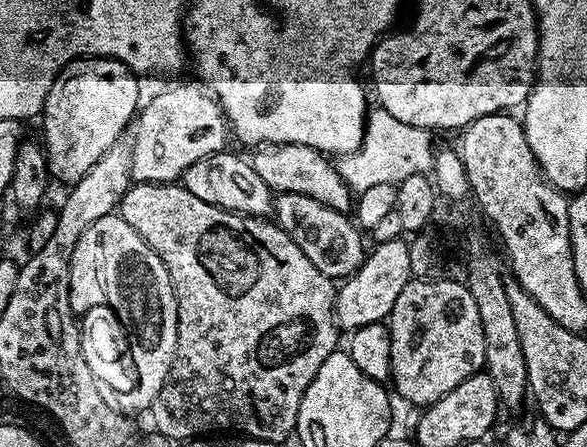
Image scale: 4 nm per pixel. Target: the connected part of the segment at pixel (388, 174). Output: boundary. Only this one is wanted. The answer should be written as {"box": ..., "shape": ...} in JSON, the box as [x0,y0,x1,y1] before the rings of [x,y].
{"box":[336,107,436,194],"shape":[[[374,107],[366,118],[366,134],[362,136],[361,149],[339,156],[336,164],[344,183],[348,183],[355,194],[368,191],[368,187],[374,187],[376,183],[397,185],[399,181],[408,179],[408,175],[429,174],[433,170],[436,144],[430,137],[433,137],[431,130],[400,123],[400,119],[388,115],[388,111]]]}

